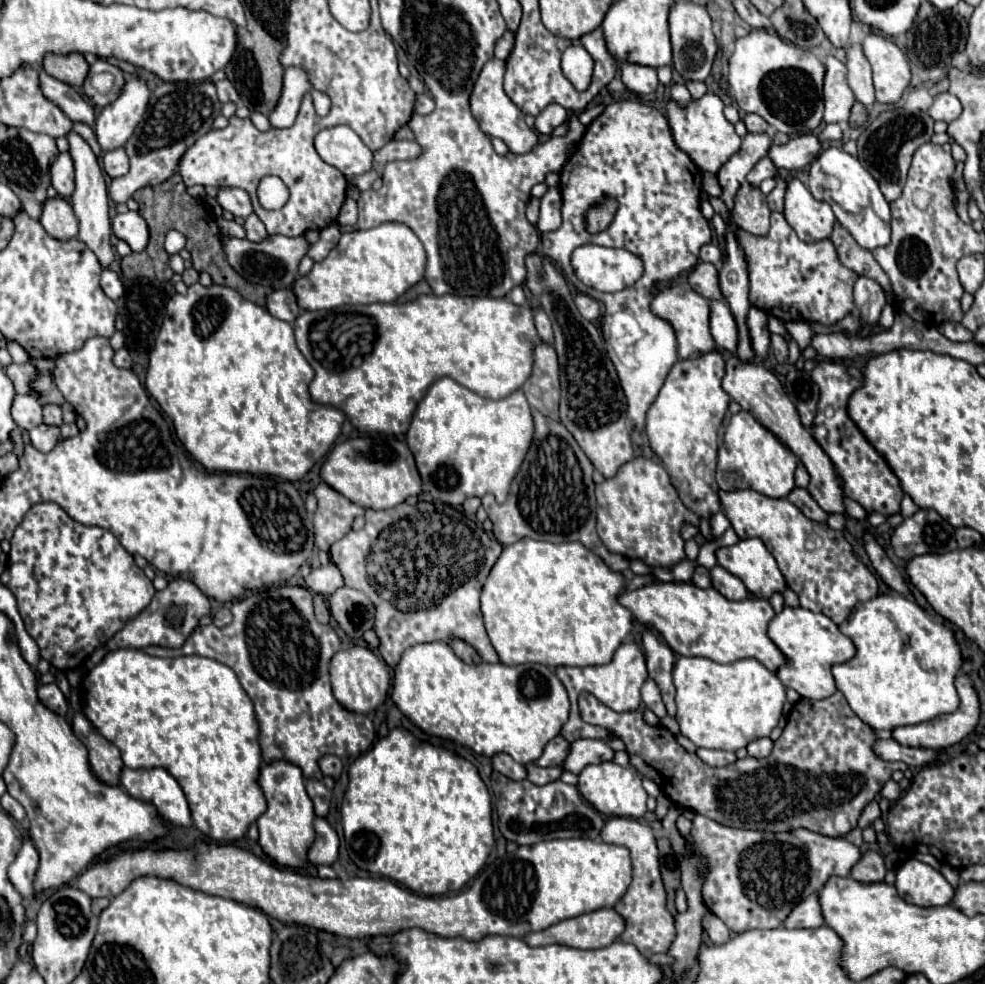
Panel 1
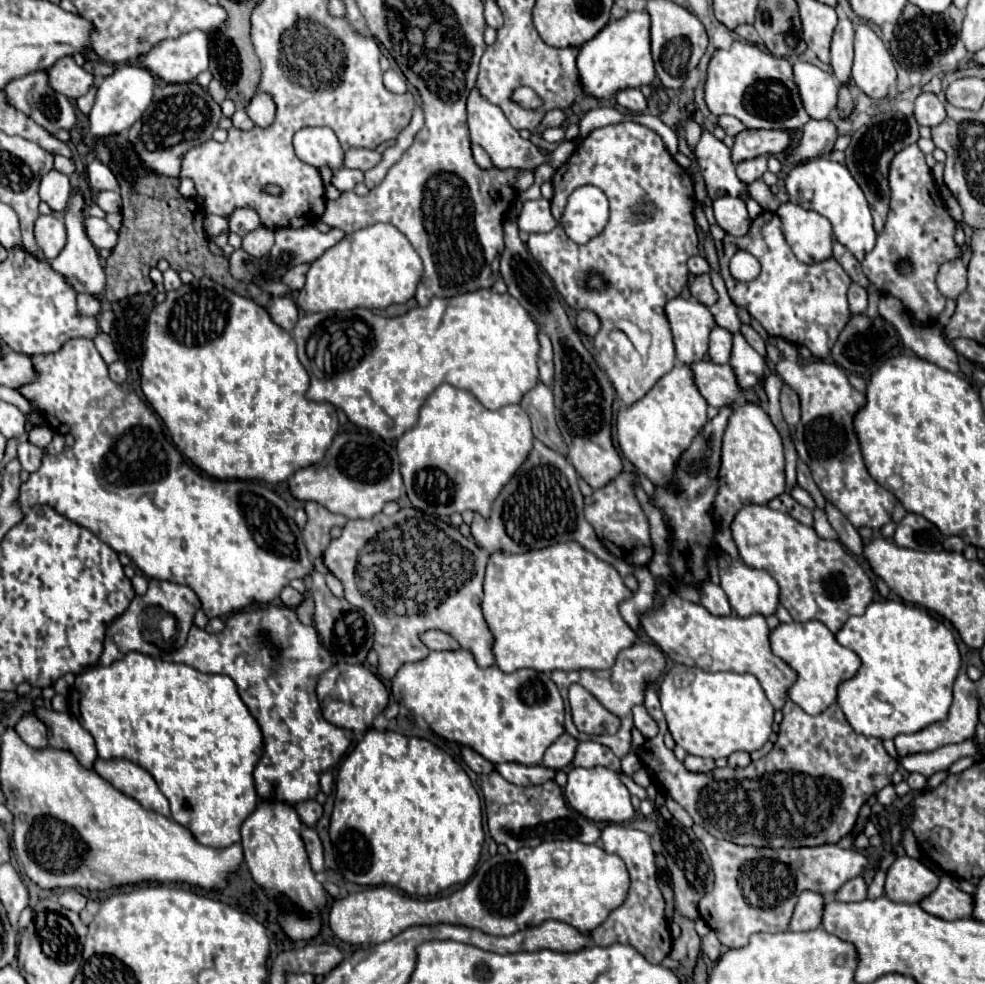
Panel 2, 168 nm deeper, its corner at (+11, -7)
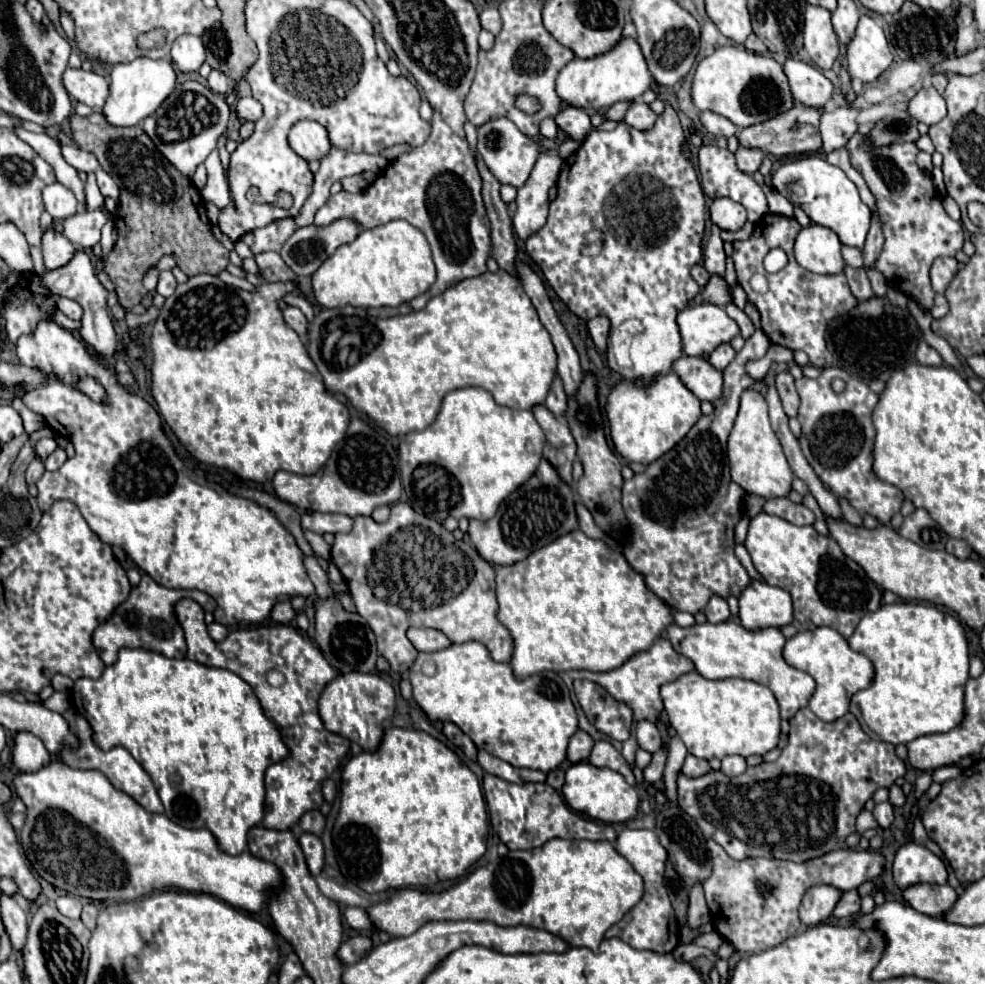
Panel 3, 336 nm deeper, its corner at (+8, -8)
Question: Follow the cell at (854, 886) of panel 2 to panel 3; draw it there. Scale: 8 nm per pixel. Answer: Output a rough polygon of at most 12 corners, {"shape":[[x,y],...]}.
{"shape":[[855,889],[841,895],[833,915],[853,917],[861,909]]}

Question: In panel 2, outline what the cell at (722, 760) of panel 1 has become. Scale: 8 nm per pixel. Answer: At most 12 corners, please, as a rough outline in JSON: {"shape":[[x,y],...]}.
{"shape":[[686,756],[684,766],[690,772],[710,772],[712,758]]}

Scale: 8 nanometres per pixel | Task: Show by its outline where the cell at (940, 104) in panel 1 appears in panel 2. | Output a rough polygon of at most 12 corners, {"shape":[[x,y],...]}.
{"shape":[[932,92],[914,100],[920,126],[938,126],[946,118],[942,102]]}

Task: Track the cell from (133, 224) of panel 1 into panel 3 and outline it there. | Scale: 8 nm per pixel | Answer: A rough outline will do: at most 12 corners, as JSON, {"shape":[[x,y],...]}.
{"shape":[[79,211],[65,219],[63,235],[81,249],[101,241],[107,217]]}

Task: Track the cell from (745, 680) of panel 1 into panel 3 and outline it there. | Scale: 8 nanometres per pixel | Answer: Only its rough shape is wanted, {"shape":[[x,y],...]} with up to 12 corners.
{"shape":[[689,671],[661,687],[701,759],[765,755],[779,705],[761,683]]}

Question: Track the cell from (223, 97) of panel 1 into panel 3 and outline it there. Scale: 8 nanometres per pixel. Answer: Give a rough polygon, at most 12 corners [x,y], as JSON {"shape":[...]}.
{"shape":[[217,69],[211,71],[207,83],[215,93],[231,87],[229,77]]}

